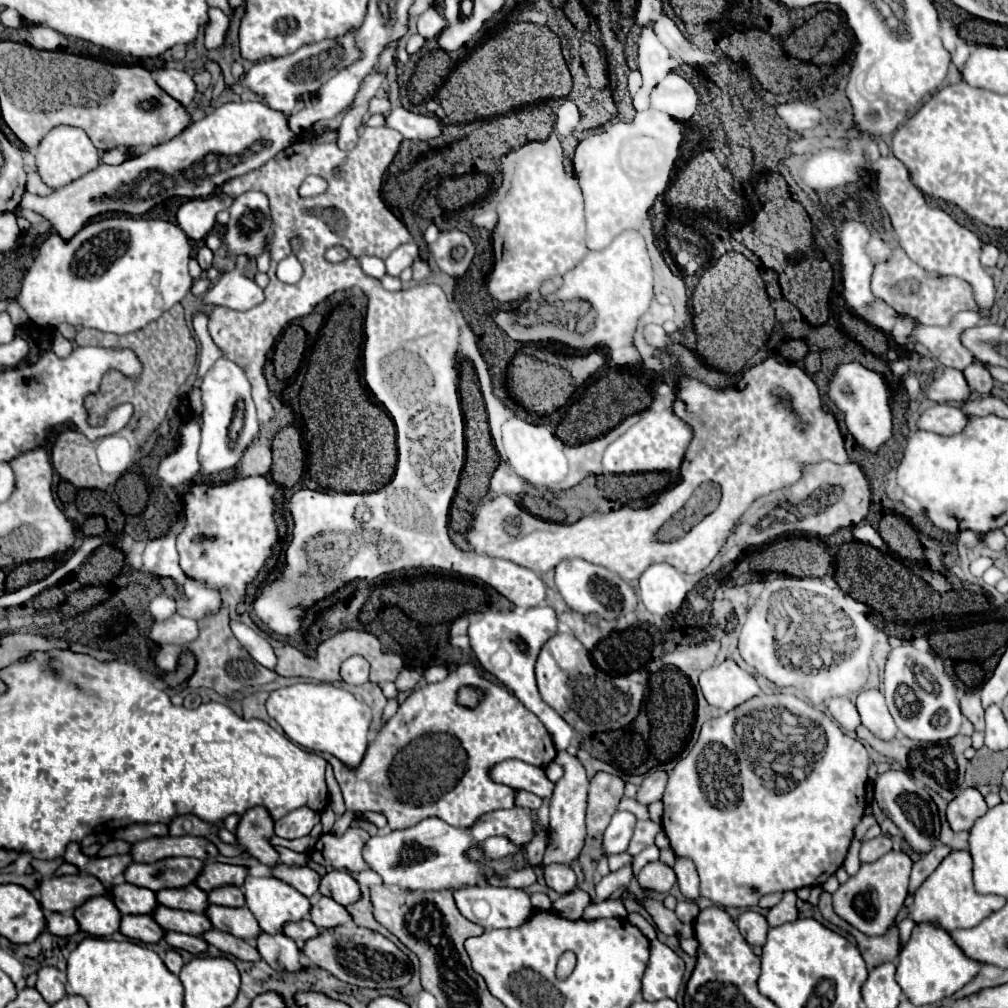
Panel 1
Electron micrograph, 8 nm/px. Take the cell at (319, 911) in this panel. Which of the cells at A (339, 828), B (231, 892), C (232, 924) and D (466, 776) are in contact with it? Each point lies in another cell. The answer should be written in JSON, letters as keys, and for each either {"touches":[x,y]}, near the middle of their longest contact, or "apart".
{"A":"apart","B":"apart","C":"apart","D":"apart"}

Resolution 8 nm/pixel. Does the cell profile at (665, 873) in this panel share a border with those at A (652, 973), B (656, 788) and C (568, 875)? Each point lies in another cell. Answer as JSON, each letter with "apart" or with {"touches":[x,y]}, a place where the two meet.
{"A":"apart","B":"apart","C":"apart"}

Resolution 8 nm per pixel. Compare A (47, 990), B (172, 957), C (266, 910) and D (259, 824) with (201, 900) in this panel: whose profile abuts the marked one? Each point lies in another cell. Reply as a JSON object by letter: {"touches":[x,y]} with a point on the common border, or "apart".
{"A":"apart","B":"apart","C":"apart","D":"apart"}

